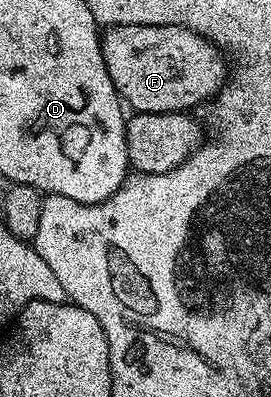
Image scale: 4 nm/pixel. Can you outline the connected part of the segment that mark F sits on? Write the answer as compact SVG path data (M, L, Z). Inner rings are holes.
M184 26L107 27L101 38L104 66L119 97L134 112L189 113L194 110L190 108L217 96L228 79L228 60L222 49Z

